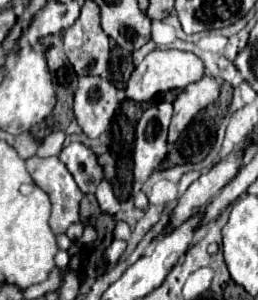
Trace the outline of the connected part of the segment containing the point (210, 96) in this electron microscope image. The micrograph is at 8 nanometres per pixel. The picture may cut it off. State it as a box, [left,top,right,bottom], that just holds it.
[168,75,220,143]

